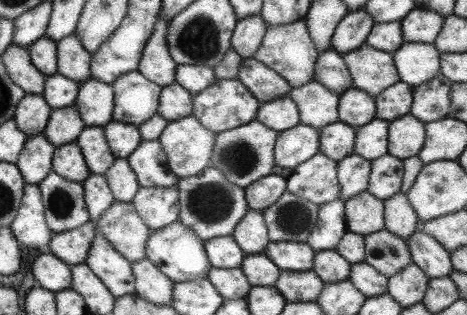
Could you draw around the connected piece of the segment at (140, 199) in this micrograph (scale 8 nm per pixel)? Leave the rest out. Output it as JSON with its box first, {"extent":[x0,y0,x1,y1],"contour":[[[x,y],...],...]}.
{"extent":[132,187,179,230],"contour":[[[139,187],[132,200],[138,217],[151,230],[158,230],[177,220],[179,214],[177,188]]]}

